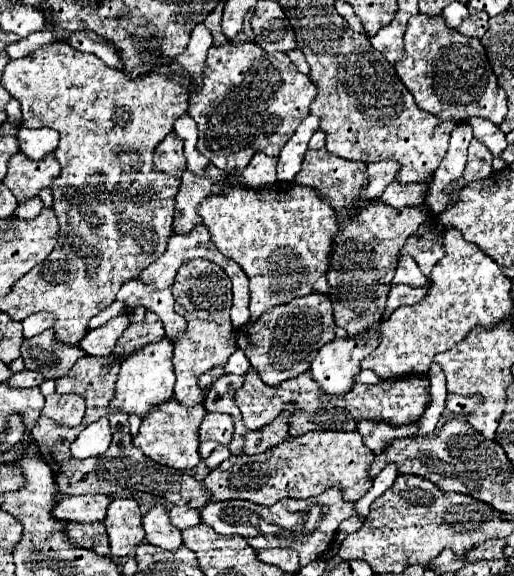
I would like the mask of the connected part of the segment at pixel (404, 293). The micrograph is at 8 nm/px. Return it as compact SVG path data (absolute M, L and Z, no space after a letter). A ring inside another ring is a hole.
M427 278L427 284L425 284L425 286L417 286L417 288L403 286L403 284L399 284L399 286L391 286L391 292L389 292L389 298L387 298L385 318L387 318L395 308L399 308L401 304L421 302L421 300L423 300L423 296L427 296L429 284L431 284L431 278Z

